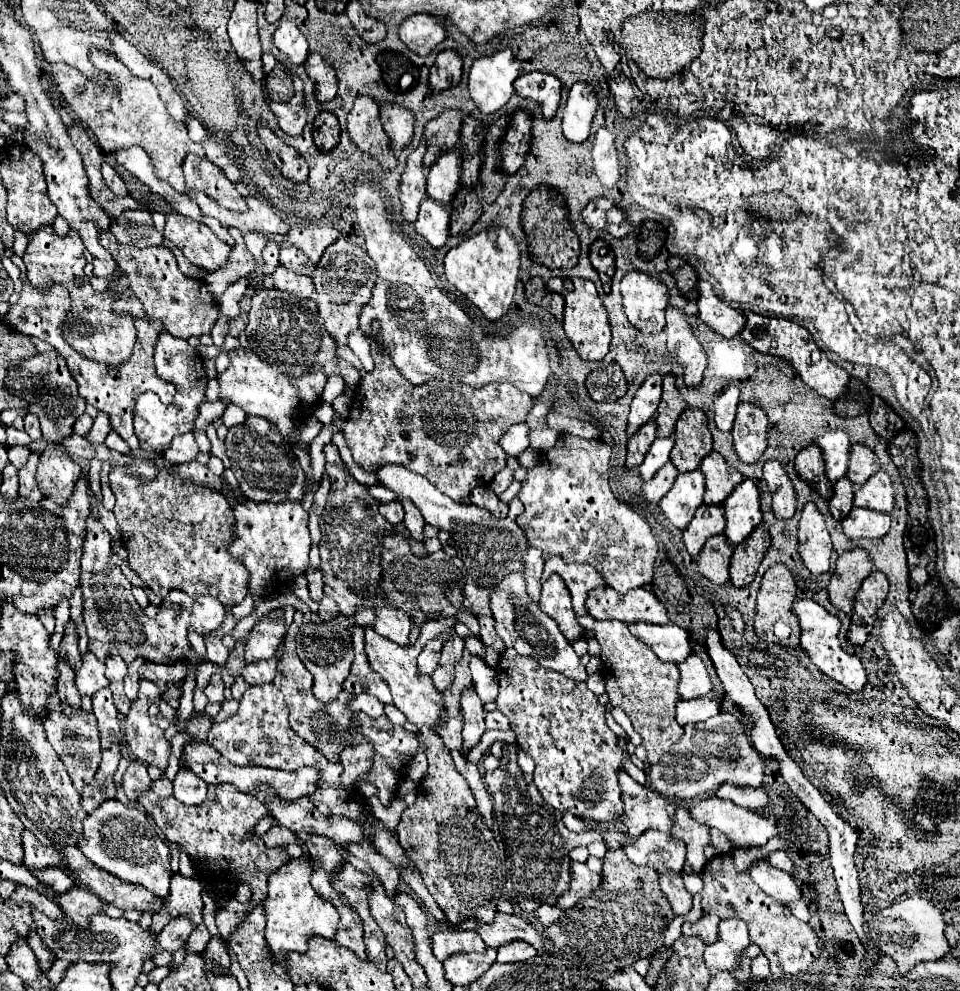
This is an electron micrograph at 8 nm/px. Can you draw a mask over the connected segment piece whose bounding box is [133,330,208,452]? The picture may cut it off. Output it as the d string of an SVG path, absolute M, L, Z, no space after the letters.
M162 330L158 334L156 346L154 346L154 362L156 362L158 376L166 382L176 384L176 400L174 400L174 404L164 406L156 398L156 394L140 394L138 396L136 406L134 406L134 430L141 448L148 452L160 450L160 448L166 450L166 448L170 448L170 442L174 436L184 434L184 432L192 432L198 408L206 400L204 392L206 392L206 382L208 382L204 366L200 370L198 352L184 338L174 338L166 330Z

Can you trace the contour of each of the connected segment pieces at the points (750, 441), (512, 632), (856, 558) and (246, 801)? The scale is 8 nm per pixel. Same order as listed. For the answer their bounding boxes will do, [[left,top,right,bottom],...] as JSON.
[[732,402,768,464],[490,572,588,682],[828,548,872,614],[138,784,286,942]]

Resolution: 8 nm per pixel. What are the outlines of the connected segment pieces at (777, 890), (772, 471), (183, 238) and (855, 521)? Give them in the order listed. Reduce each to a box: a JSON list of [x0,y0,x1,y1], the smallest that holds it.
[[750,860,802,904],[762,460,796,518],[164,214,232,272],[842,510,890,540]]

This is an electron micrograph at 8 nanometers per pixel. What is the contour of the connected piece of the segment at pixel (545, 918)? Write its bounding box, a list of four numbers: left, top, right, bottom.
[534,906,564,928]

